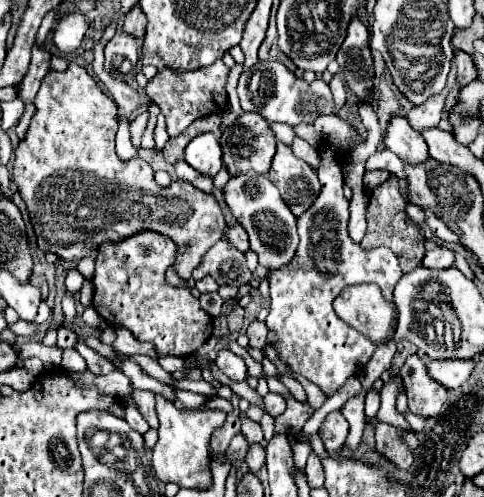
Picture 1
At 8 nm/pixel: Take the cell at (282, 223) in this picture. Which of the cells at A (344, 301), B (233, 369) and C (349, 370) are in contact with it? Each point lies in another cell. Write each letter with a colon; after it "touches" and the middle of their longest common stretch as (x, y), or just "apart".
A: apart
B: apart
C: touches (295, 250)

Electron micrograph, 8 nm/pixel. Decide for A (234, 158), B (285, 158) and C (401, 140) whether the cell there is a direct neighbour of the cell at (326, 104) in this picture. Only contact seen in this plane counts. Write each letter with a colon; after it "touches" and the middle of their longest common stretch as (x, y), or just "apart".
A: touches (259, 115)
B: apart
C: apart

